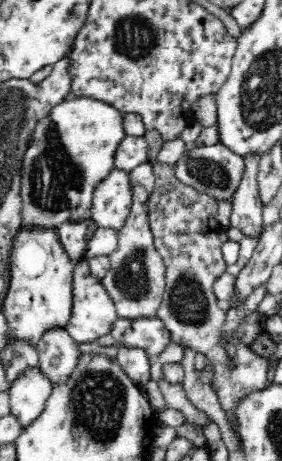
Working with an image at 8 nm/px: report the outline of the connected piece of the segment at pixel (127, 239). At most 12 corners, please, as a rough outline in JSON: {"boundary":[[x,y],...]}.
{"boundary":[[150,163],[101,281],[118,316],[155,317],[166,265],[154,245]]}

